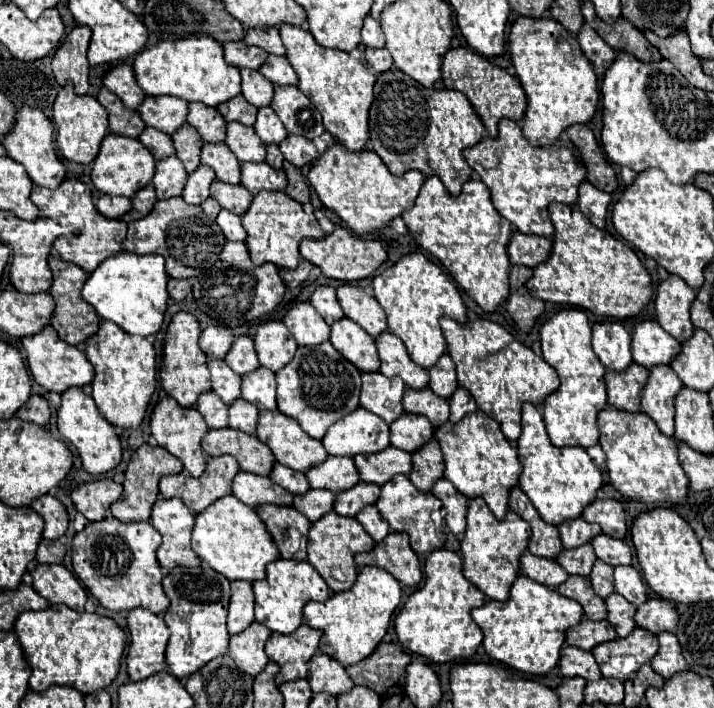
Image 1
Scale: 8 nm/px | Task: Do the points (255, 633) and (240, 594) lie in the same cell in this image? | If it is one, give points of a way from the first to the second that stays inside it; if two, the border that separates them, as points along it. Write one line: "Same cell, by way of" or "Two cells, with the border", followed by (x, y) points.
Two cells, with the border (230, 636), (238, 635), (239, 633), (241, 633), (241, 631), (247, 629), (247, 627), (249, 627), (251, 623), (255, 622)

